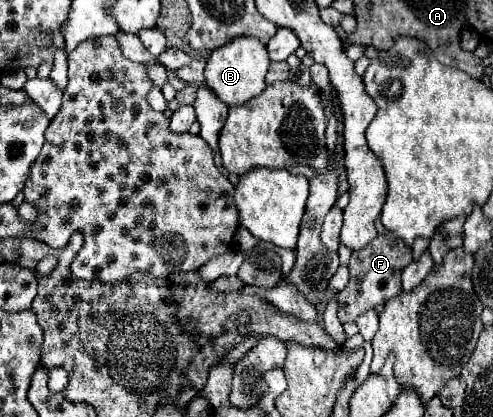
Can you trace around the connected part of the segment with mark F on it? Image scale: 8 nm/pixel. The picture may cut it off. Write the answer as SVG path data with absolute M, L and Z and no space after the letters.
M379 234L371 244L361 248L359 252L353 252L349 260L349 284L337 292L337 304L339 304L339 320L355 322L355 318L371 308L377 308L379 304L385 304L393 296L401 294L401 272L405 266L413 262L411 250L395 238L395 234Z

